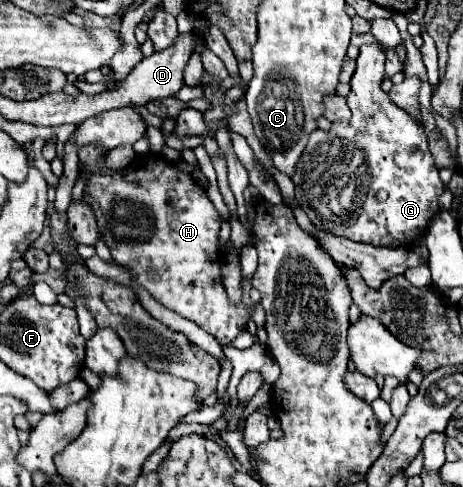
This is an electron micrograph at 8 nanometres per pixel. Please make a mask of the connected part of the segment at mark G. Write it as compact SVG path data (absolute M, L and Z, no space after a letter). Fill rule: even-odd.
M366 43L360 47L360 55L358 55L358 67L356 67L356 73L350 81L352 85L352 91L348 95L348 107L352 111L352 119L348 123L332 123L332 129L330 131L322 131L322 129L316 129L312 135L310 135L310 141L304 149L304 155L300 157L300 165L296 165L296 175L292 177L294 185L296 185L296 201L298 205L306 211L306 215L310 217L310 221L328 231L328 233L334 233L334 235L340 235L340 237L348 237L352 241L358 241L358 243L370 243L370 245L380 245L380 247L412 247L414 243L418 243L422 237L424 237L424 231L428 229L428 223L438 215L440 207L438 207L438 197L440 193L444 191L444 183L440 181L438 177L438 169L434 165L434 159L428 151L428 137L424 133L424 129L420 129L418 121L414 121L404 109L396 107L388 93L382 91L380 83L384 79L384 61L386 61L386 49L378 43Z

